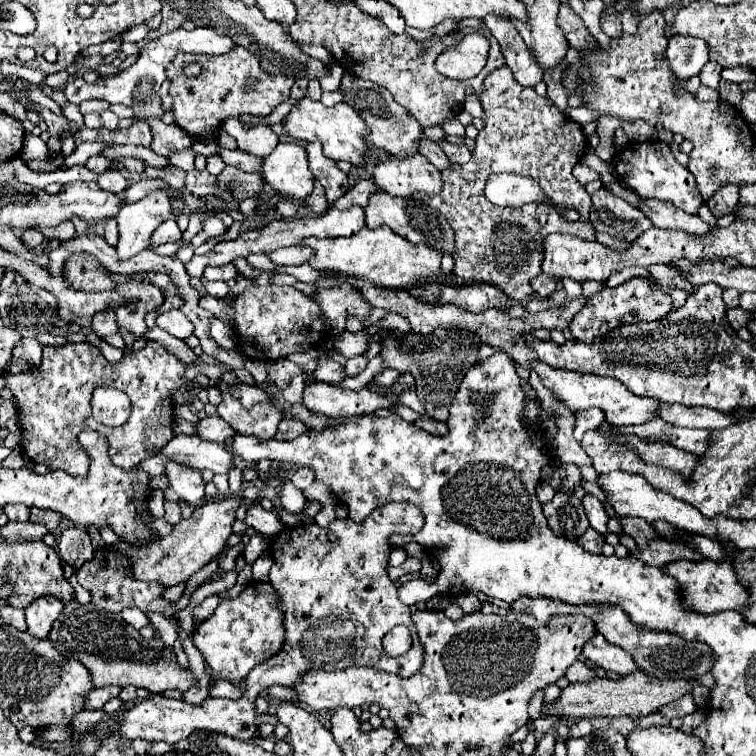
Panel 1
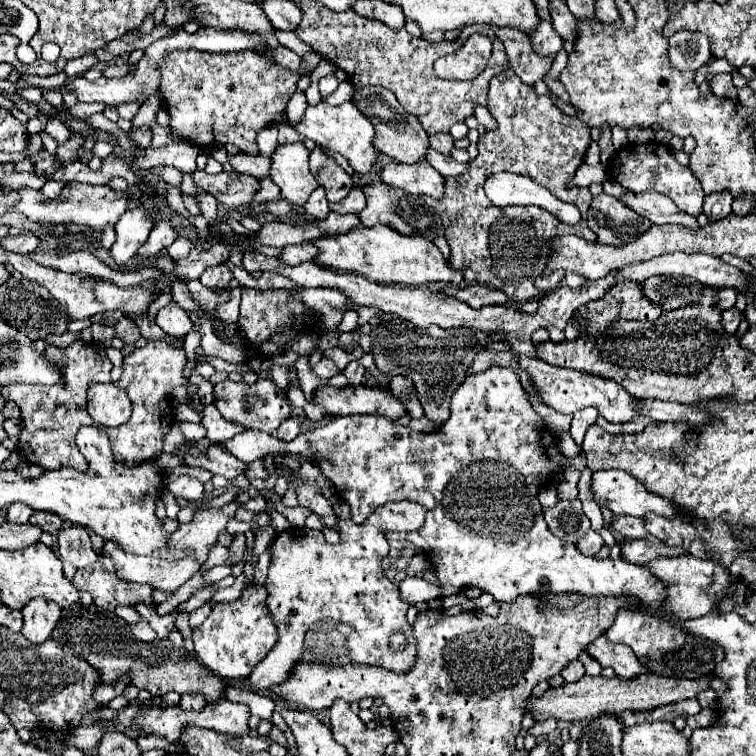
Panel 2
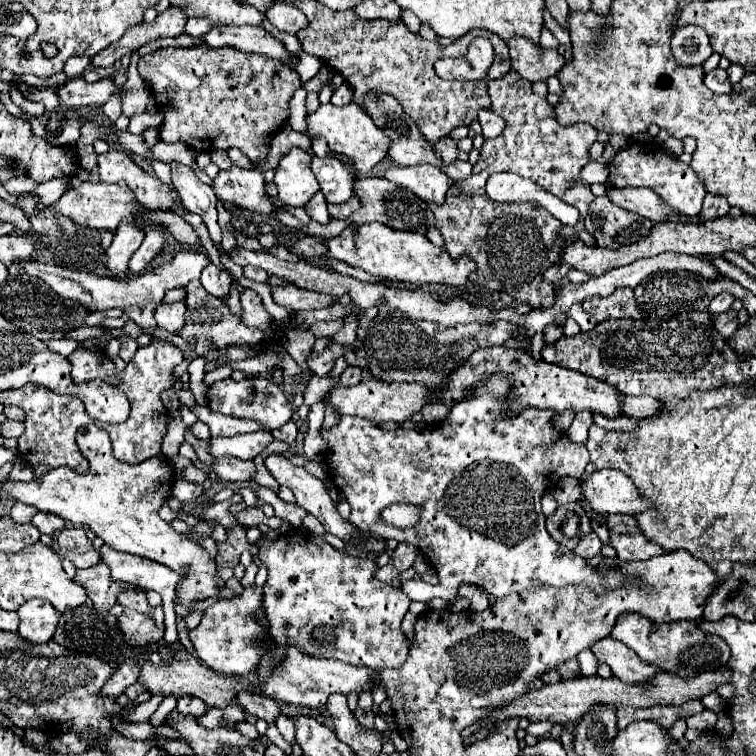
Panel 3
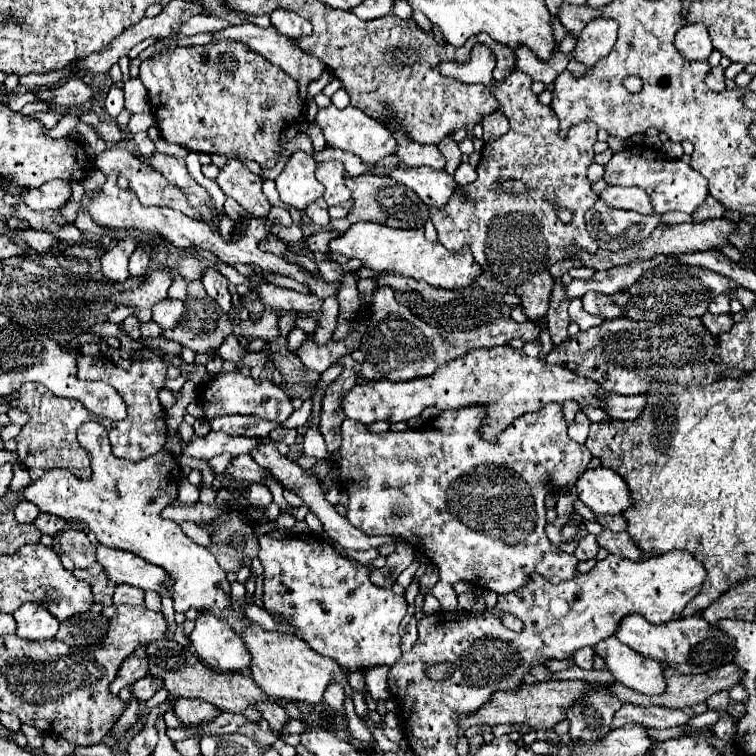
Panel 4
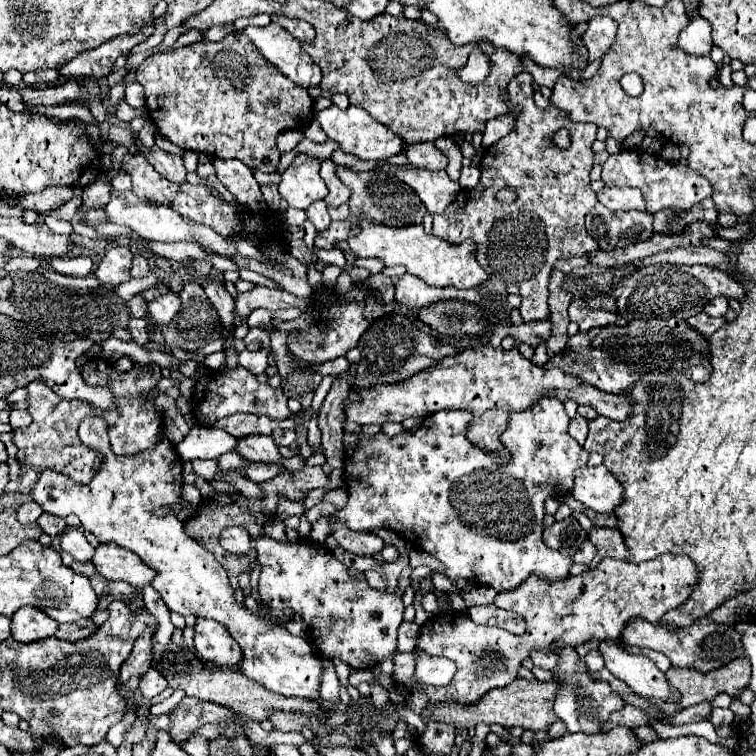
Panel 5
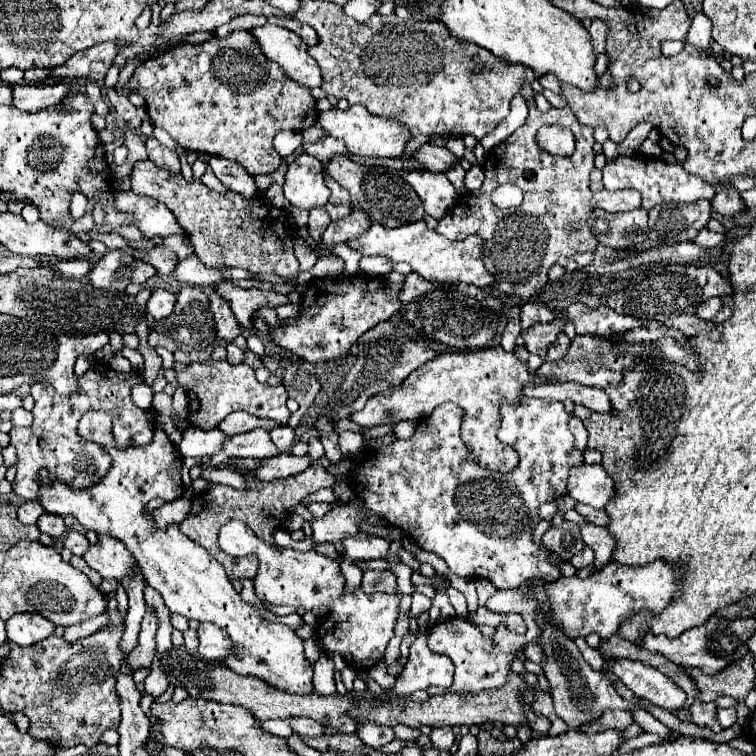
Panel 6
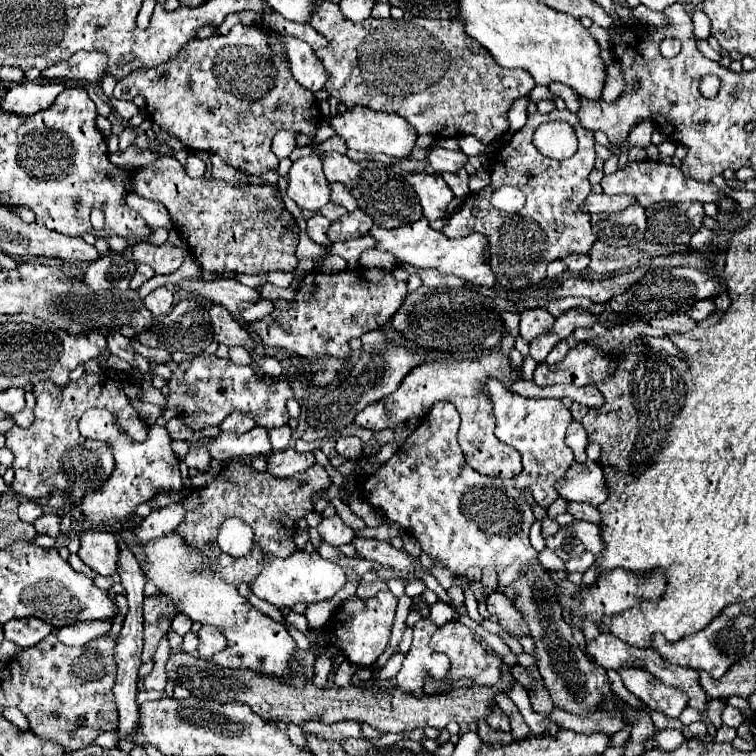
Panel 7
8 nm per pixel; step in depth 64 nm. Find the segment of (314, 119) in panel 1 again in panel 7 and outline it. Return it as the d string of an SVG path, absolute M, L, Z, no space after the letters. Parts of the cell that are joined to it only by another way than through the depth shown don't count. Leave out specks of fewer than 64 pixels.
M354 106L344 114L330 116L324 120L328 126L334 128L334 132L346 140L346 146L350 150L366 152L366 154L388 154L394 158L406 158L416 142L416 132L414 128L400 116L396 114L386 114L386 112L372 112L370 108L364 106Z

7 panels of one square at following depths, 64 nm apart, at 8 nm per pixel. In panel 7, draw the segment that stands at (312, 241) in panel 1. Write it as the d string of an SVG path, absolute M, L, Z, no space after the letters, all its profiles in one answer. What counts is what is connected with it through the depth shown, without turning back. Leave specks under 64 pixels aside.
M422 218L418 222L412 222L402 228L394 228L394 230L384 230L384 228L374 226L370 230L370 236L376 242L374 248L382 250L382 252L392 252L396 256L398 264L412 264L418 270L434 268L440 274L454 274L466 282L472 282L474 286L492 288L496 282L492 270L488 268L488 260L486 260L488 240L484 240L484 236L480 236L480 234L468 234L464 238L452 240L452 238L446 238L442 232L432 230L428 220Z

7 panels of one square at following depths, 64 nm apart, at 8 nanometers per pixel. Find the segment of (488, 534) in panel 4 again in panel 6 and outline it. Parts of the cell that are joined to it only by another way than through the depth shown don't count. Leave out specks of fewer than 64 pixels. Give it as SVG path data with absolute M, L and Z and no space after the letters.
M526 398L522 404L518 404L516 408L512 408L512 412L510 412L510 416L508 416L508 422L506 422L506 426L504 426L504 430L502 430L502 442L504 442L504 444L510 444L510 446L518 452L520 462L518 462L516 470L512 470L512 472L508 472L508 474L484 470L484 468L474 460L474 456L468 452L468 448L466 448L464 442L460 440L460 418L462 418L462 416L460 416L460 410L456 410L456 406L452 406L452 404L442 404L442 406L438 406L430 416L427 416L423 421L418 423L419 426L417 426L414 435L408 438L408 440L398 440L398 438L394 438L390 444L376 446L374 452L366 453L365 456L353 460L351 473L354 474L353 481L356 482L354 488L356 495L362 498L364 511L360 511L351 503L333 508L326 516L316 518L311 524L313 530L311 538L313 541L316 544L341 542L346 536L354 536L354 534L359 532L359 523L361 521L366 521L368 518L372 518L372 516L380 516L380 518L382 518L384 522L388 522L390 526L398 526L402 532L410 534L410 536L418 542L418 546L420 546L422 550L428 550L428 552L438 554L445 560L450 570L458 576L476 578L476 580L478 580L478 578L486 578L486 580L494 582L494 586L496 586L498 590L518 588L518 586L520 586L524 580L528 580L528 578L540 578L540 580L546 580L546 582L558 580L558 578L562 576L562 570L560 570L560 566L558 566L558 564L560 564L560 558L554 554L554 558L550 560L550 554L552 554L552 552L548 552L546 548L542 548L540 544L536 544L536 542L532 540L532 532L534 532L536 524L540 522L540 514L538 514L540 504L546 502L546 500L556 500L556 498L564 496L564 494L566 494L566 484L568 484L568 472L570 472L570 468L584 464L584 454L574 446L574 436L572 436L570 430L568 430L568 420L570 420L570 416L566 414L564 404L562 404L562 402L554 402L554 400Z

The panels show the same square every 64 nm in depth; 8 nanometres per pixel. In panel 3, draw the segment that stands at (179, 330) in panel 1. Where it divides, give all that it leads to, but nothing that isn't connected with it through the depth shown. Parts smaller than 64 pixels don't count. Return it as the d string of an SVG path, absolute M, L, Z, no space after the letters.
M172 302L172 304L160 304L154 312L154 318L160 328L166 332L178 332L184 328L184 302Z

